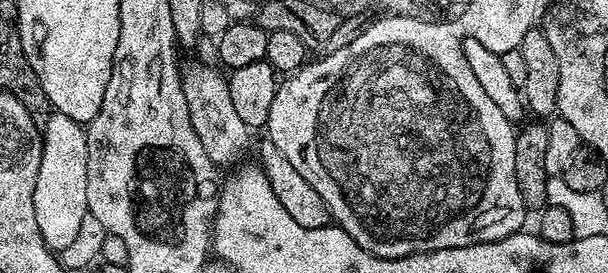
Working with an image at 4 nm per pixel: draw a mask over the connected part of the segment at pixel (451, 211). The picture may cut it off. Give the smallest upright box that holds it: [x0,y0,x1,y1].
[266,16,526,257]

